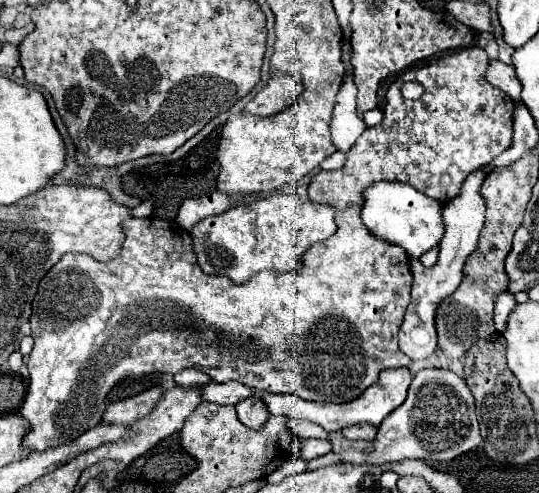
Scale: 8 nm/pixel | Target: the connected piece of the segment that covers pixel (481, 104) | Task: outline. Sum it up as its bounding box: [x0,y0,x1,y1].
[19,46,515,452]

